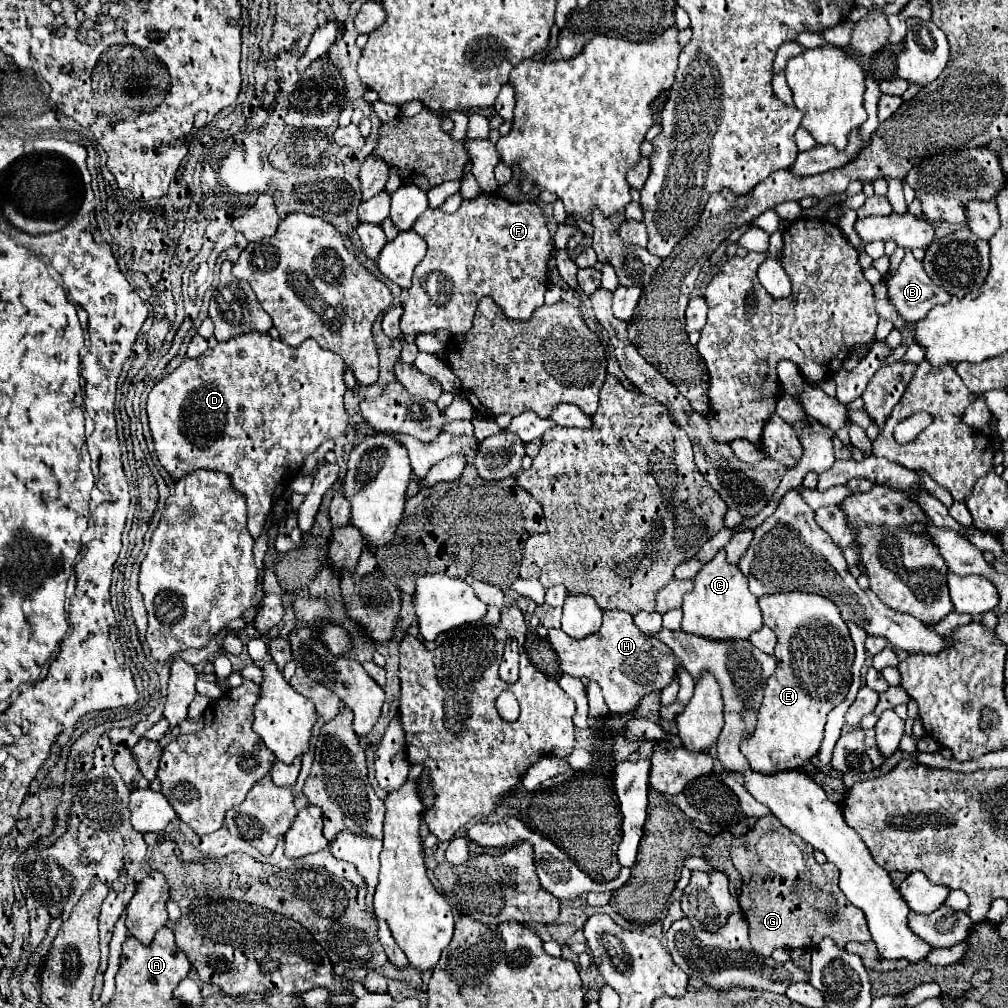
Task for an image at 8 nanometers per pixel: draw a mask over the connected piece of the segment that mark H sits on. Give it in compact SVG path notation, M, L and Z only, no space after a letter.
M605 611L599 631L585 639L571 639L561 629L549 631L549 641L559 655L561 669L571 677L587 677L601 685L605 703L613 713L629 713L651 691L665 689L677 669L673 651L655 637L645 635L627 611Z

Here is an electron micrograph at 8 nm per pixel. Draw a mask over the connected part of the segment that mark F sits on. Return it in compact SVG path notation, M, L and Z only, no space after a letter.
M481 193L475 199L463 199L455 213L443 213L441 209L427 209L413 223L413 231L427 241L427 255L415 267L413 285L407 289L407 299L403 303L401 331L409 333L433 333L445 329L449 333L465 333L471 327L477 303L481 297L489 295L505 317L513 321L531 319L533 311L543 305L547 259L551 255L551 235L545 223L541 207L533 201L512 203L497 193Z

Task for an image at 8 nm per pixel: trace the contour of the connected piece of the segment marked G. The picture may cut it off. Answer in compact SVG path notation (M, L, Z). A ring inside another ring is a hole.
M773 815L761 817L757 825L747 833L747 847L731 847L733 865L743 877L739 905L749 923L749 941L753 951L763 957L769 957L777 947L813 949L823 937L833 939L839 947L845 947L849 941L871 941L863 911L849 903L837 885L837 867L833 867L833 863L817 863L813 859L813 847L775 821L777 819Z

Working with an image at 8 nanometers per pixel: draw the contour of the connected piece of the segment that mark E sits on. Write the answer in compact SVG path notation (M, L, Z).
M777 593L759 597L759 609L763 613L763 623L777 635L775 659L777 671L767 679L765 697L757 713L757 725L751 735L741 741L741 753L749 761L755 773L781 773L801 767L809 761L821 747L823 727L827 715L833 707L845 701L851 685L851 665L853 665L853 641L849 637L849 627L843 623L835 603L815 593Z

